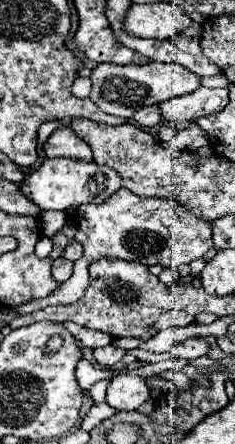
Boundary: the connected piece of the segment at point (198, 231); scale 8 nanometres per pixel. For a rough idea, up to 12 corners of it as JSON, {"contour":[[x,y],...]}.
{"contour":[[119,188],[79,206],[83,256],[51,298],[87,290],[87,266],[111,256],[179,268],[213,248],[211,222],[175,198]]}

